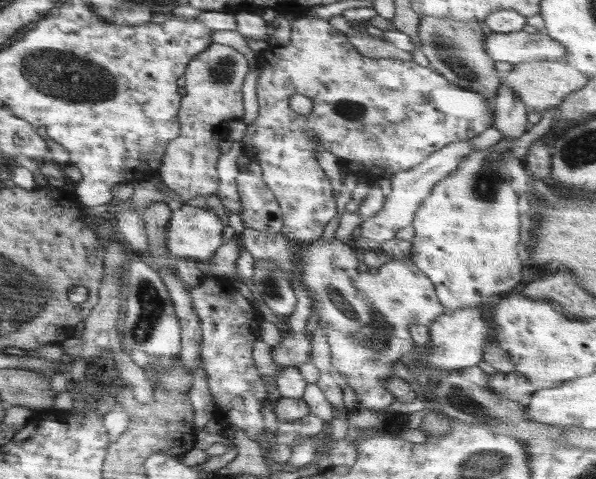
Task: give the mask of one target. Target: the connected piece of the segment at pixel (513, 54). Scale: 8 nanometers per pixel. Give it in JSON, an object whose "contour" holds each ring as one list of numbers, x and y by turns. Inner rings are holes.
{"contour":[[493,32,485,36,485,50,493,60,512,65,531,61,565,60,567,50,546,32]]}

